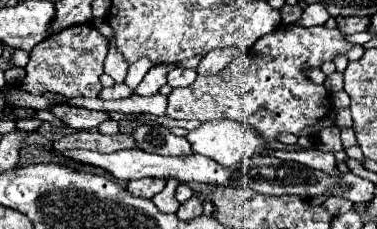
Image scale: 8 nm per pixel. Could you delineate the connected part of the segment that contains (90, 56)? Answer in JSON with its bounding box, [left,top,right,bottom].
[25,24,109,98]

